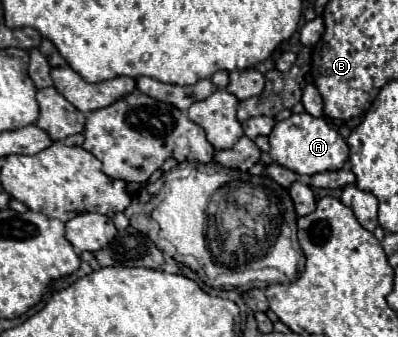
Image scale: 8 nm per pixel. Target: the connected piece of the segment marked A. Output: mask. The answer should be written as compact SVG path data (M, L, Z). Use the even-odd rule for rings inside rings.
M307 112L291 114L287 120L281 120L273 128L269 136L269 144L271 144L269 156L273 158L273 162L293 170L299 176L307 176L307 178L317 172L341 170L349 158L349 146L341 138L341 134L329 128L323 118L315 118Z

